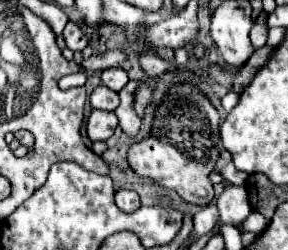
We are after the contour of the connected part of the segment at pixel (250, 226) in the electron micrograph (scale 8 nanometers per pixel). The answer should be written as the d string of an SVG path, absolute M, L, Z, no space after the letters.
M251 212L247 222L243 222L243 230L245 232L255 232L255 234L261 234L261 230L265 230L267 226L267 218L259 212Z

